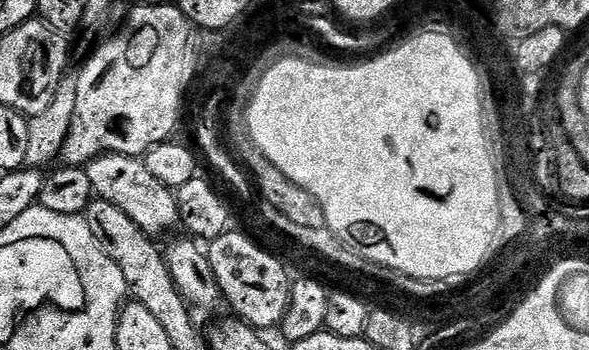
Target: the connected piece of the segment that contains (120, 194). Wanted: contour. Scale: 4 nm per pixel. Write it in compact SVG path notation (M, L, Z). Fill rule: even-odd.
M101 154L95 156L86 171L90 178L93 193L99 199L110 202L130 218L143 232L153 238L160 238L163 232L180 224L180 211L176 201L176 192L167 188L150 170L146 170L143 159L134 156L117 156L115 154Z

